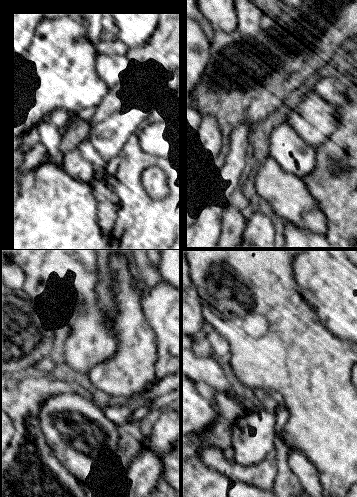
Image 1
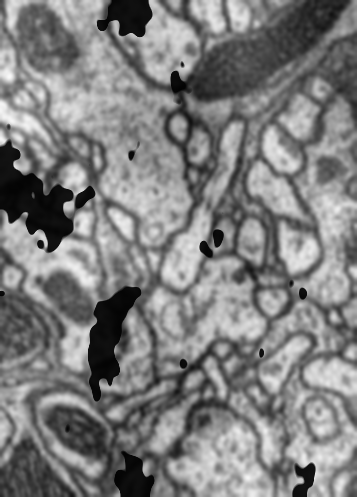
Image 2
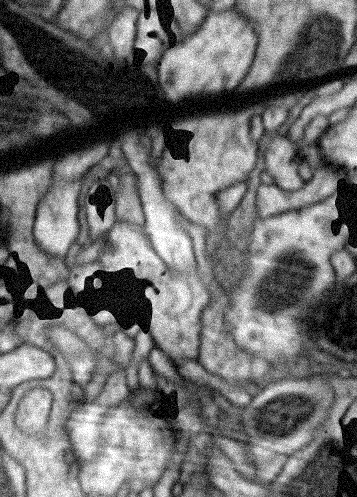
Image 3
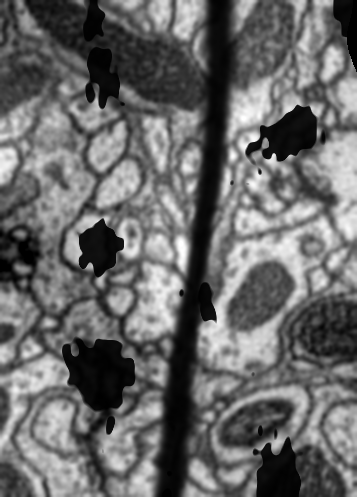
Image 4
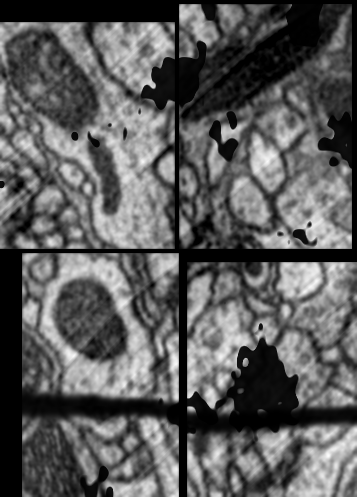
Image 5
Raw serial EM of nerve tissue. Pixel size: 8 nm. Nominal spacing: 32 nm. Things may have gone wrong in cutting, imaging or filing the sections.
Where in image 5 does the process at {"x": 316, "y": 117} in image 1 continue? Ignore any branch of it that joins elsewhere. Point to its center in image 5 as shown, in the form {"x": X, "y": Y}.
{"x": 282, "y": 124}

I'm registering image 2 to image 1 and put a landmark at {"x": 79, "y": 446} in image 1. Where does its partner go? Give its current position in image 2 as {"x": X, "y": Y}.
{"x": 78, "y": 445}

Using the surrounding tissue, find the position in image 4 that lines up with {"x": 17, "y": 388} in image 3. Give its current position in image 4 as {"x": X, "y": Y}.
{"x": 36, "y": 398}

